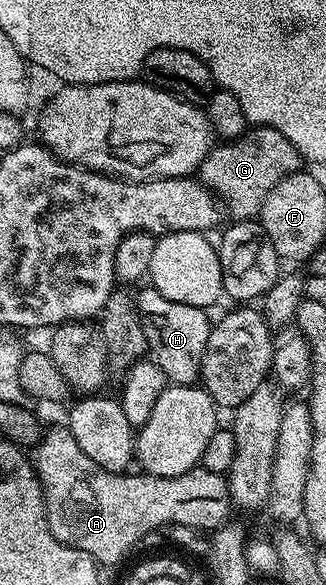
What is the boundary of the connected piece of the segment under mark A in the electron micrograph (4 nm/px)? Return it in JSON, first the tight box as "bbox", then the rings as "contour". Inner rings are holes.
{"bbox":[33,428,233,566],"contour":[[[49,428],[33,449],[35,474],[43,485],[43,498],[47,504],[47,522],[49,531],[62,545],[70,545],[89,554],[100,566],[115,565],[142,537],[150,535],[154,529],[162,530],[172,525],[200,531],[214,531],[221,525],[228,524],[230,513],[233,513],[231,493],[227,490],[227,479],[222,473],[214,473],[202,467],[190,469],[185,475],[176,477],[127,477],[126,472],[110,473],[105,471],[73,439],[71,430]]]}

